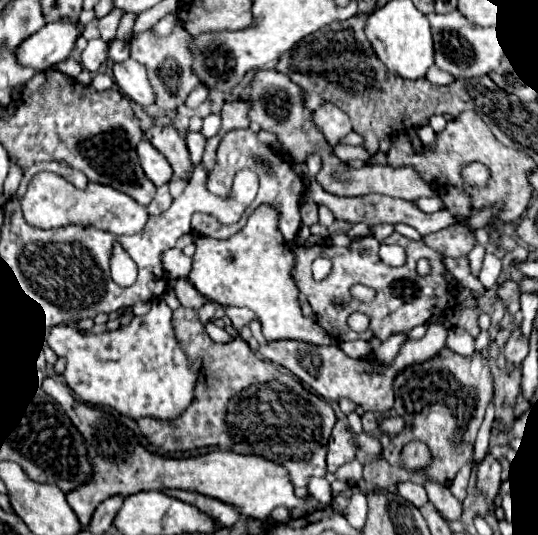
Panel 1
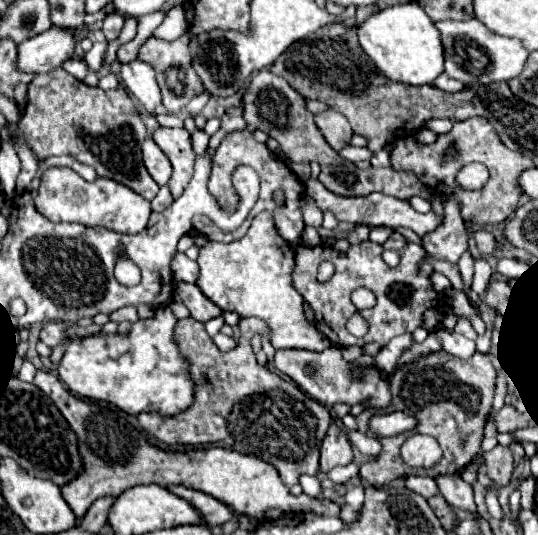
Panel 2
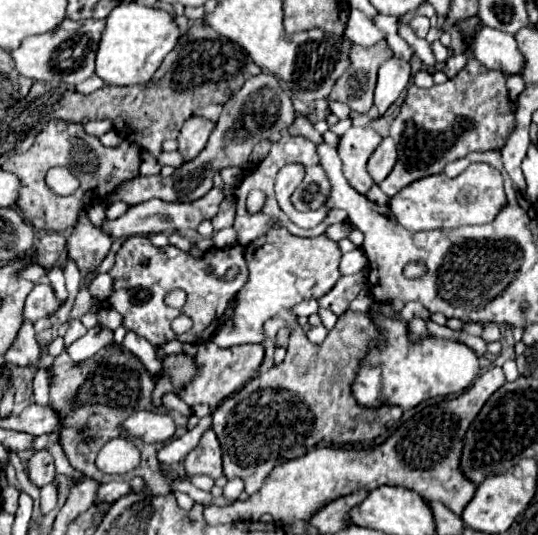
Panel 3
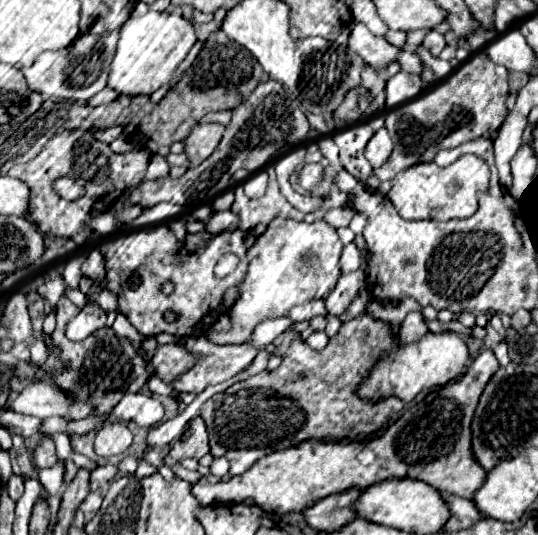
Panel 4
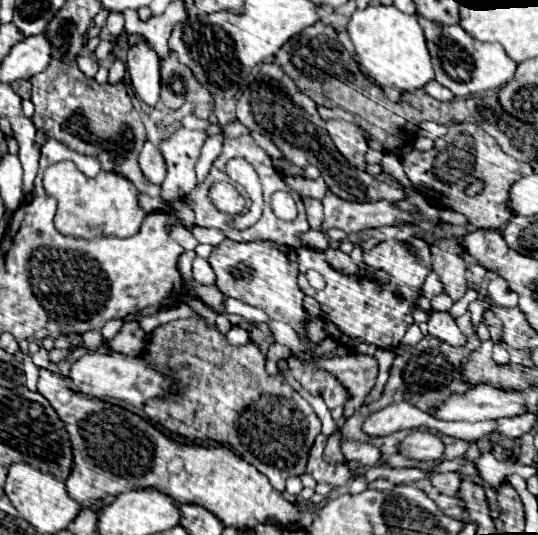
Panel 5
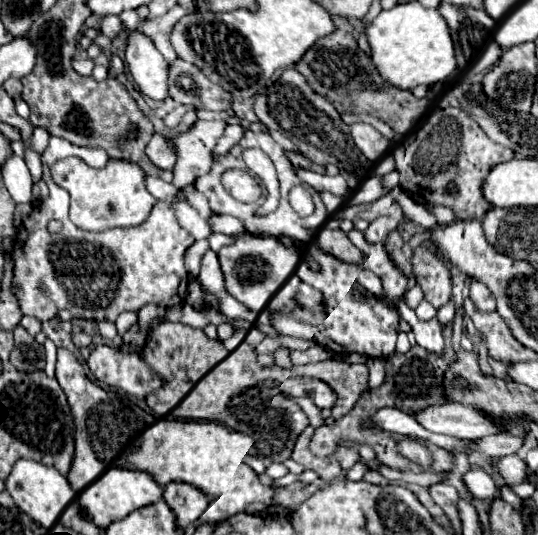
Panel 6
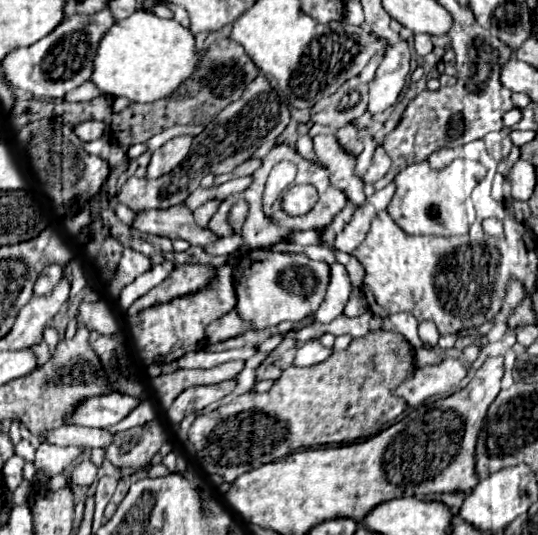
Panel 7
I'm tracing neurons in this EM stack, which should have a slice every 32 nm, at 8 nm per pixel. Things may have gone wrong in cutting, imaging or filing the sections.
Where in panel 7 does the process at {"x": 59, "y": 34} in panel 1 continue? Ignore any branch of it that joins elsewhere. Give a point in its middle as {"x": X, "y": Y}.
{"x": 518, "y": 76}

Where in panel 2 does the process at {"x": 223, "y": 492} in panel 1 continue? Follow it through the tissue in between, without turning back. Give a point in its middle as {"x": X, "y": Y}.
{"x": 111, "y": 462}

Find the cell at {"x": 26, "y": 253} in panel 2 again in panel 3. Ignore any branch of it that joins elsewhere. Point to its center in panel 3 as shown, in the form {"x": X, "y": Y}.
{"x": 483, "y": 274}

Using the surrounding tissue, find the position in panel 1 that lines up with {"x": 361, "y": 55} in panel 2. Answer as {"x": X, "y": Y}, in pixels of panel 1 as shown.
{"x": 365, "y": 49}

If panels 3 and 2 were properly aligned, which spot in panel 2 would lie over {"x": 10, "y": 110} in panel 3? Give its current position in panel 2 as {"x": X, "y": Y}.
{"x": 525, "y": 108}

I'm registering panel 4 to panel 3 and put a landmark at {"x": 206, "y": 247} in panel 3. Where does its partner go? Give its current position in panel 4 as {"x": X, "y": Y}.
{"x": 200, "y": 230}

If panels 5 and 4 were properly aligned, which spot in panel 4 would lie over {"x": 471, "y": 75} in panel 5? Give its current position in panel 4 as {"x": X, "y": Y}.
{"x": 72, "y": 82}

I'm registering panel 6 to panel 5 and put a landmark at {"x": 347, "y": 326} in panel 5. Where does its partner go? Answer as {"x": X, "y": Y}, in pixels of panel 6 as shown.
{"x": 338, "y": 336}

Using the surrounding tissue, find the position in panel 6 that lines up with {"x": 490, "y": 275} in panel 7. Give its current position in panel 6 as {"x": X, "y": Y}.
{"x": 63, "y": 271}

